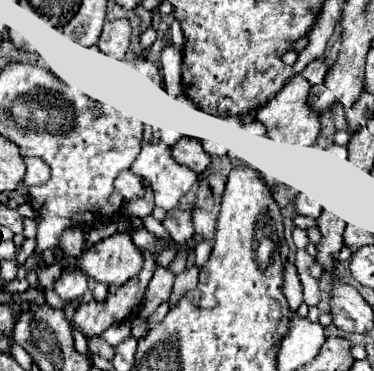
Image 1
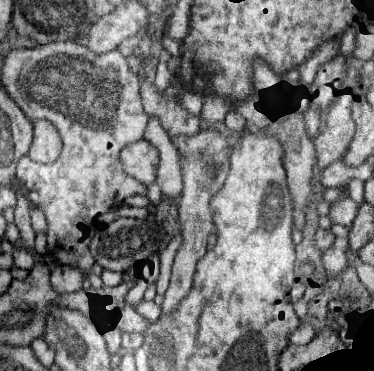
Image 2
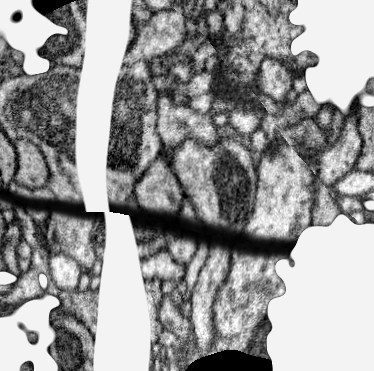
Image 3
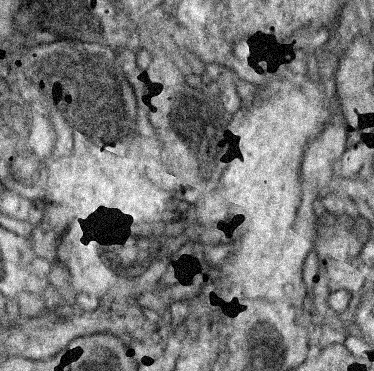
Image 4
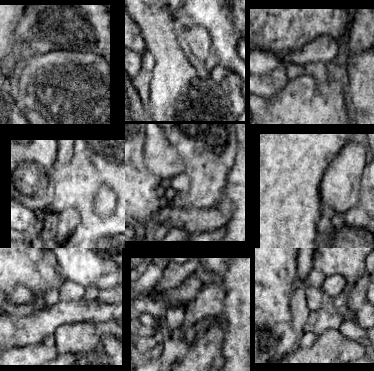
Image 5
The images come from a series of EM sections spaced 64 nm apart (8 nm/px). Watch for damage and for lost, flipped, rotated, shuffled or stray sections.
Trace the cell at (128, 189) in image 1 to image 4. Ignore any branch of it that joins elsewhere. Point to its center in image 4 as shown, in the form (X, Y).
(146, 157)

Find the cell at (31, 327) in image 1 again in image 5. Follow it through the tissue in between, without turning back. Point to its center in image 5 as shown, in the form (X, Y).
(102, 357)

